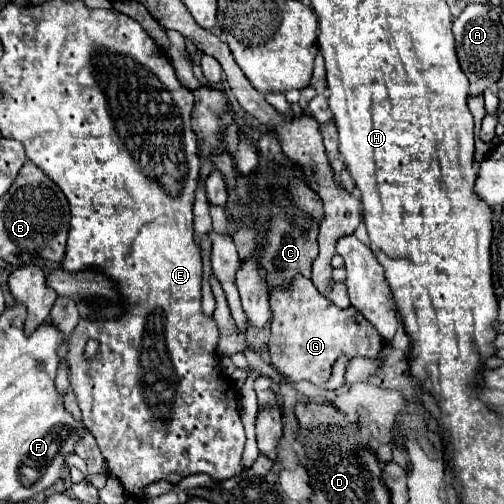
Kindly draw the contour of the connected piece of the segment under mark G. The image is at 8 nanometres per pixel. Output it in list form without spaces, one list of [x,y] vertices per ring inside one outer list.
[[[295,276],[295,284],[291,292],[275,290],[269,294],[273,322],[271,322],[271,336],[269,336],[268,352],[271,365],[278,373],[295,379],[308,380],[315,385],[323,384],[331,376],[331,366],[337,362],[341,354],[355,358],[355,356],[377,356],[383,348],[383,338],[355,308],[341,310],[331,304],[325,296],[317,292],[313,282],[303,276]]]

